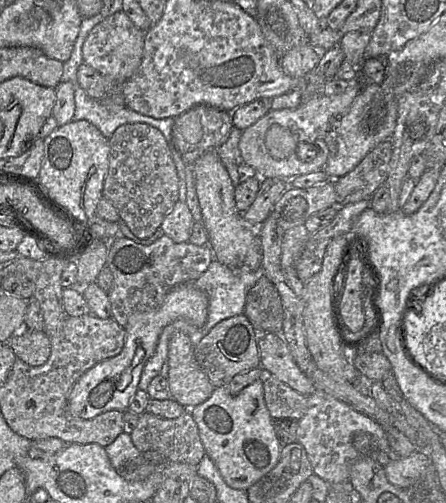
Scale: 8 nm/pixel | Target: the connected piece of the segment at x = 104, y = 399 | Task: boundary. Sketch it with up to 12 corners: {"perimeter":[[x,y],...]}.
{"perimeter":[[173,288],[157,309],[132,315],[121,352],[74,384],[70,414],[125,413],[163,329],[202,327],[208,295]]}

